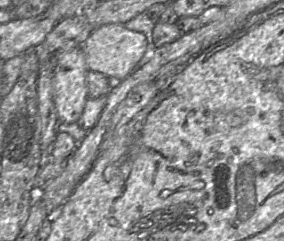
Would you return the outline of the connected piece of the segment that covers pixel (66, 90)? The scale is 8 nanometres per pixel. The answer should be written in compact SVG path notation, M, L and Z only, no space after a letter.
M82 48L65 53L52 74L53 97L59 122L79 121L88 99L86 75L88 72Z

